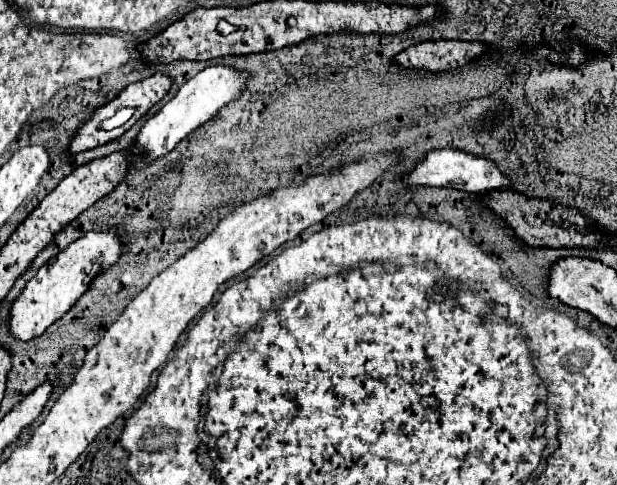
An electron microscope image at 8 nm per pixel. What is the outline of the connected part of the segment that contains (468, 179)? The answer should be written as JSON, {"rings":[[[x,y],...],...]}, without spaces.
{"rings":[[[440,149],[440,151],[432,151],[428,153],[428,157],[412,171],[404,177],[404,183],[408,185],[434,185],[434,187],[454,187],[472,195],[486,195],[490,191],[498,191],[498,189],[508,189],[512,185],[512,181],[498,169],[498,165],[490,159],[472,155],[472,153],[464,153],[458,149]]]}

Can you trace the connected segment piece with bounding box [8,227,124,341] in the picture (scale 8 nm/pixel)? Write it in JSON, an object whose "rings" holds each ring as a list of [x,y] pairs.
{"rings":[[[110,227],[108,231],[90,231],[78,241],[74,241],[60,255],[52,257],[44,267],[40,267],[38,275],[26,283],[26,287],[20,291],[20,295],[14,299],[8,311],[10,335],[20,341],[30,341],[40,337],[54,321],[58,321],[80,299],[82,293],[86,293],[94,275],[118,261],[124,249],[122,239],[124,235],[120,227]]]}

